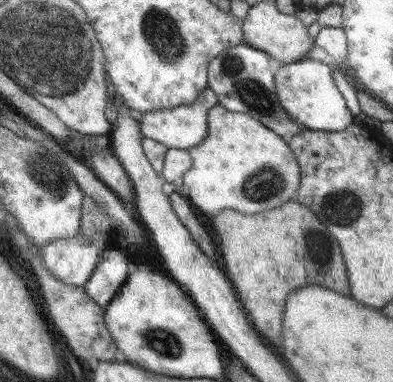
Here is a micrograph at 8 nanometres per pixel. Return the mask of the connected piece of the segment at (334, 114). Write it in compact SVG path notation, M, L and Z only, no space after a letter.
M303 58L294 63L283 64L275 77L278 97L287 114L300 125L314 131L341 132L353 124L353 114L349 112L345 98L337 90L329 64Z

